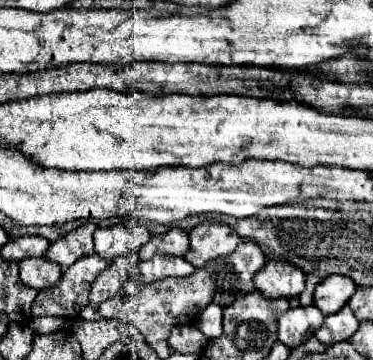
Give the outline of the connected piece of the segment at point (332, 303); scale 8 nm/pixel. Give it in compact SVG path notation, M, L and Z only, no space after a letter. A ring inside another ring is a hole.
M330 275L326 279L322 279L316 285L314 291L314 305L324 313L336 313L344 307L344 303L352 297L356 285L354 281L350 281L350 277L338 277L338 275Z

